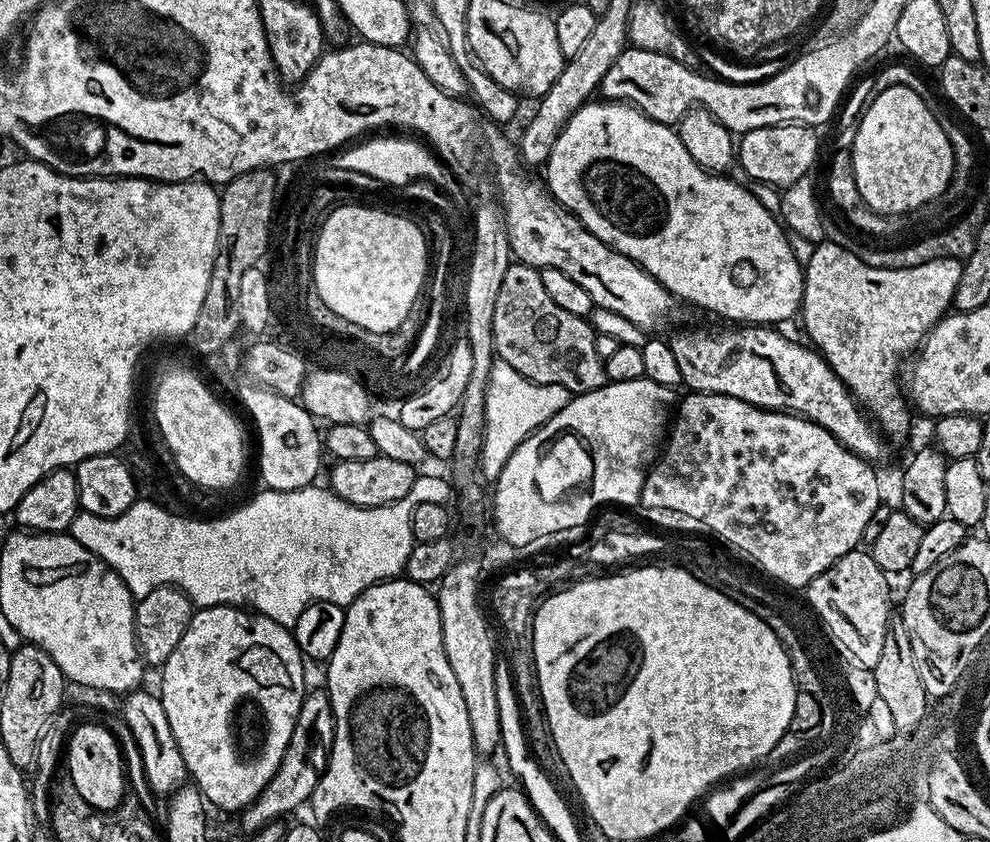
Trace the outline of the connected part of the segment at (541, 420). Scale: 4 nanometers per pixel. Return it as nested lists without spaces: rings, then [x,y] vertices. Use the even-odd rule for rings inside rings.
[[[499,358],[493,359],[492,369],[488,375],[484,426],[488,430],[500,428],[499,459],[508,460],[518,445],[531,432],[541,428],[551,416],[558,414],[558,410],[562,410],[562,406],[566,406],[569,399],[570,393],[564,387],[530,382],[525,376],[518,374],[514,366],[506,366],[506,362],[502,362]]]

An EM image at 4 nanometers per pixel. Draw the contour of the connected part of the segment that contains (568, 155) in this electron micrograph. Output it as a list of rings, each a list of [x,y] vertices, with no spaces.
[[[596,103],[583,104],[554,142],[546,161],[546,187],[552,199],[577,216],[594,238],[641,264],[681,301],[689,300],[708,312],[717,312],[728,319],[725,321],[747,322],[752,326],[776,326],[779,320],[797,315],[802,299],[798,287],[802,265],[787,247],[763,248],[763,244],[783,245],[786,240],[781,225],[772,224],[769,205],[749,192],[743,183],[700,168],[697,157],[688,153],[675,127],[654,122],[631,104]]]

